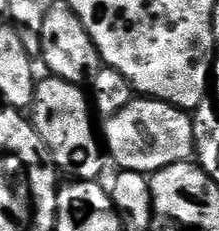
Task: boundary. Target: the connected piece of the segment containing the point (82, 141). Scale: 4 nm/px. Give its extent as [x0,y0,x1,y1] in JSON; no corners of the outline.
[31,75,107,181]

